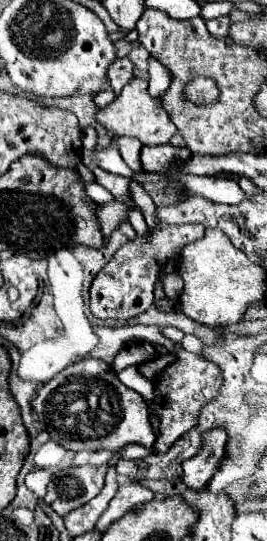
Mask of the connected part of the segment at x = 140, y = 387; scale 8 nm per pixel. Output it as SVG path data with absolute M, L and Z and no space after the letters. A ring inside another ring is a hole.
M129 366L118 374L119 380L128 388L141 394L146 402L154 397L154 385L144 378L138 370L138 366Z

